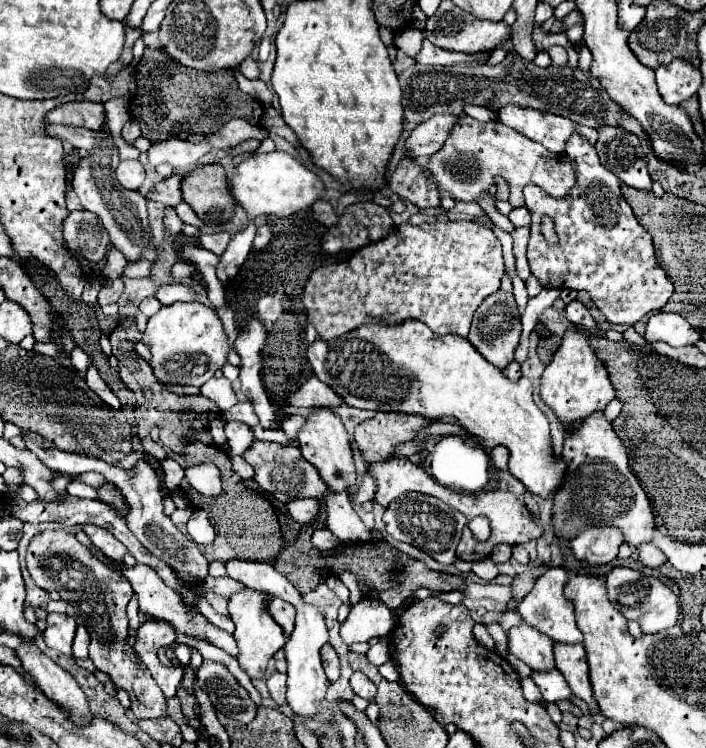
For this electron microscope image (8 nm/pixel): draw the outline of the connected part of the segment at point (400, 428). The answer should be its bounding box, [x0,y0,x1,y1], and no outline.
[354,411,456,463]

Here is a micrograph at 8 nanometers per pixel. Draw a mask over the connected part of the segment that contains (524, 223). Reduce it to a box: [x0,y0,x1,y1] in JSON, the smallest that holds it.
[508,207,530,227]

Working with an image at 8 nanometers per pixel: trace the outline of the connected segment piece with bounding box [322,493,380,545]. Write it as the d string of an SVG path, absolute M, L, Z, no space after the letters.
M326 493L322 501L328 513L328 527L342 544L362 542L375 545L380 542L362 525L346 493Z

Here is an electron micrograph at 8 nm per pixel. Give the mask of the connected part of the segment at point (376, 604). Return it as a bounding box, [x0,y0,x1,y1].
[340,599,392,645]

